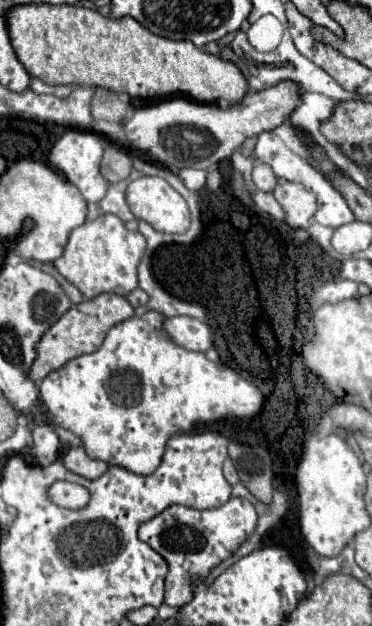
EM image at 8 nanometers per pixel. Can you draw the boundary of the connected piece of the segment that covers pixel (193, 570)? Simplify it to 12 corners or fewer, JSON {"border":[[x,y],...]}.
{"border":[[246,498],[220,508],[174,504],[138,528],[168,562],[164,602],[190,600],[254,532]]}

